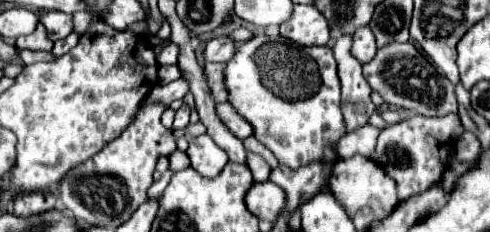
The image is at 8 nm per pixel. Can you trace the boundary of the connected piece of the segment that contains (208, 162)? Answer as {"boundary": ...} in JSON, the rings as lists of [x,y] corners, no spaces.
{"boundary":[[[203,133],[189,141],[187,155],[191,159],[191,167],[203,177],[217,177],[219,171],[227,163],[227,153],[215,145],[215,141]]]}

